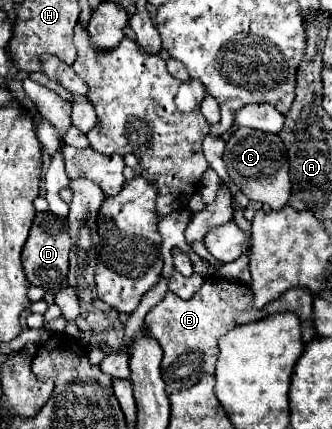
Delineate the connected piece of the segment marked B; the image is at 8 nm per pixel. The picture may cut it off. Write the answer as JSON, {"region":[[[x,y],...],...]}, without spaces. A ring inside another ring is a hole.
{"region":[[[209,276],[203,286],[189,300],[181,300],[171,290],[165,292],[163,300],[151,308],[145,316],[145,330],[153,334],[163,348],[161,374],[167,384],[167,392],[191,388],[205,374],[215,372],[217,362],[217,340],[231,328],[265,318],[265,310],[271,314],[275,308],[257,310],[253,306],[253,292],[241,282],[227,282],[219,276]]]}

